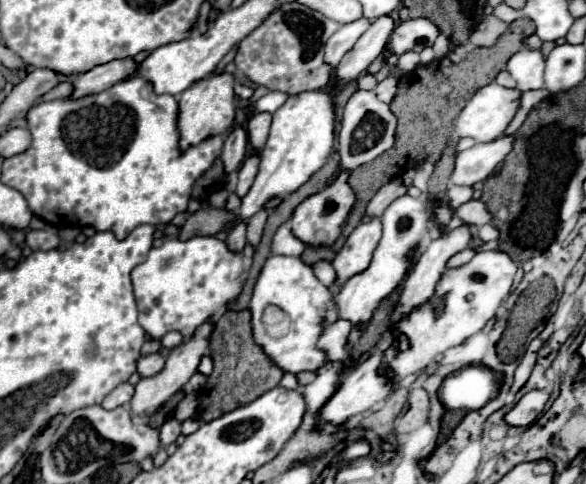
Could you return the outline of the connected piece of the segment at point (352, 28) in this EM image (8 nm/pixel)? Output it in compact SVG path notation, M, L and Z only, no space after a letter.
M361 17L353 23L341 25L339 31L325 45L325 61L329 61L329 65L337 67L339 61L343 59L343 55L355 45L355 41L367 31L369 25L371 25L371 21L365 17Z

